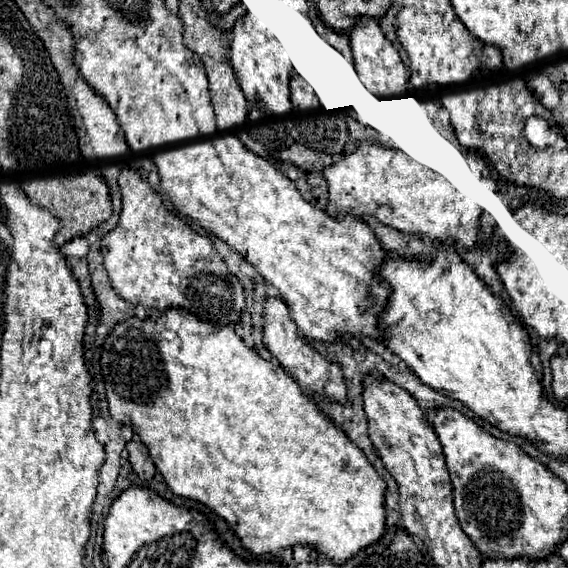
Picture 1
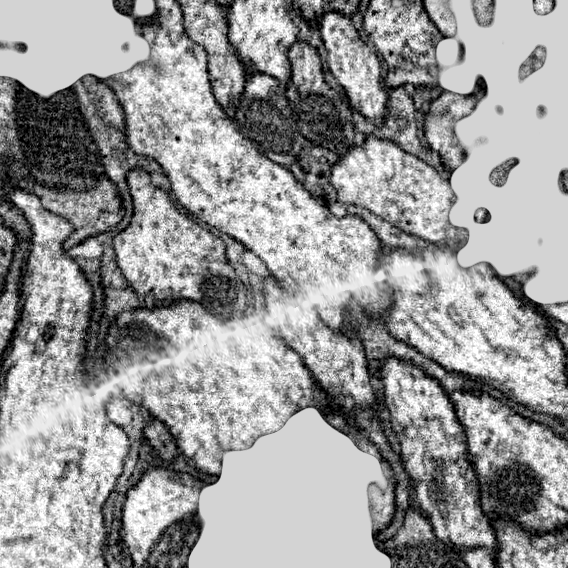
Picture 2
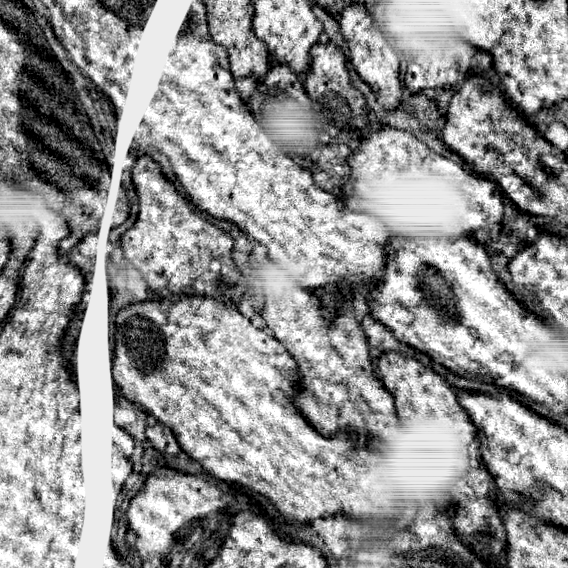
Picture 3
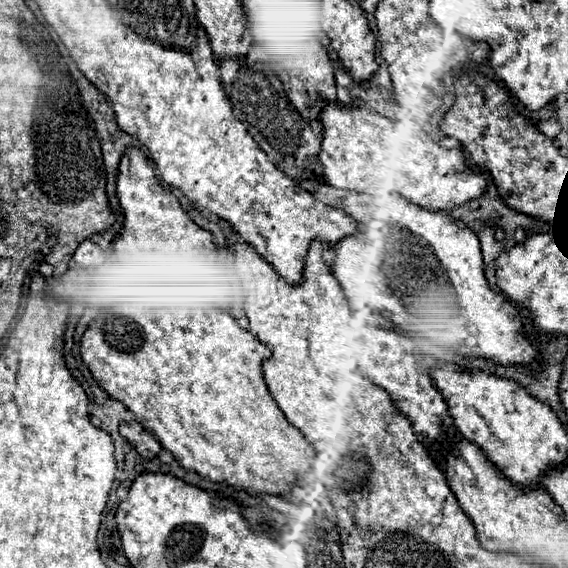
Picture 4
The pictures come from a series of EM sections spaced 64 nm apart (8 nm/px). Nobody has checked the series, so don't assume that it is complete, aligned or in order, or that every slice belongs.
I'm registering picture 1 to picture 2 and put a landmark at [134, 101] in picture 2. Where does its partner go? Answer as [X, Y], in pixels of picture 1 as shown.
[135, 125]

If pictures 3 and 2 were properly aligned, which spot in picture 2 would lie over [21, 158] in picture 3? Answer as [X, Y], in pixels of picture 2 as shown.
[18, 162]

